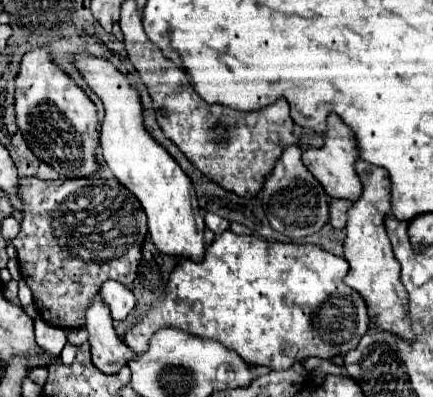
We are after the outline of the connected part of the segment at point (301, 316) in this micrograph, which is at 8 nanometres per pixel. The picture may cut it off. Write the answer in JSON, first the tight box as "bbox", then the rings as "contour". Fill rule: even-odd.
{"bbox":[122,230,370,370],"contour":[[[226,230],[206,248],[202,262],[180,260],[163,296],[151,306],[140,324],[124,334],[122,340],[130,350],[142,354],[148,338],[156,330],[172,326],[204,340],[218,340],[228,350],[234,350],[246,364],[268,366],[270,370],[286,370],[290,364],[310,356],[334,358],[356,348],[370,322],[364,298],[344,284],[346,274],[348,262],[316,244],[282,244],[258,240],[258,236],[238,236]]]}

